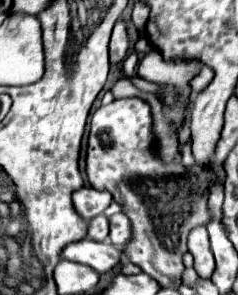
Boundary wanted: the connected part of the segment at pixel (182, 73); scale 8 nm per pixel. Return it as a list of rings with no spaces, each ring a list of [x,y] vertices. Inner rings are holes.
[[[150,51],[138,65],[138,75],[146,81],[154,83],[170,83],[176,85],[182,99],[190,97],[190,85],[188,81],[202,69],[202,63],[198,61],[164,61],[160,53]]]

